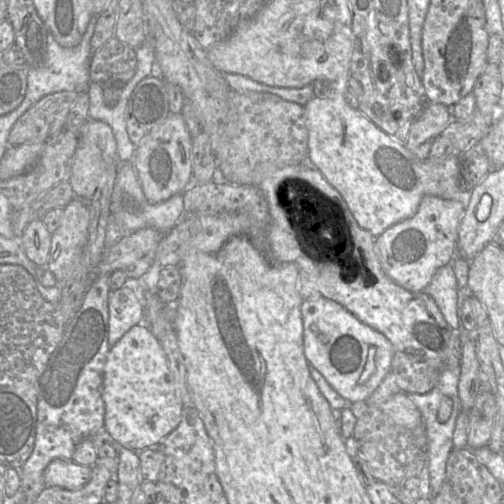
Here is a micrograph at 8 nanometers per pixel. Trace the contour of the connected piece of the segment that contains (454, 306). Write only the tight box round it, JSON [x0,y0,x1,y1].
[425,263,461,329]

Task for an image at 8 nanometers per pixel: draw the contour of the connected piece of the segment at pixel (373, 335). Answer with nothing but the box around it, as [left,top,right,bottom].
[301,298,395,404]

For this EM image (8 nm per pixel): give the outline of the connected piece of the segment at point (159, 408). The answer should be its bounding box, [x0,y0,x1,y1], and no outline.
[104,325,184,452]

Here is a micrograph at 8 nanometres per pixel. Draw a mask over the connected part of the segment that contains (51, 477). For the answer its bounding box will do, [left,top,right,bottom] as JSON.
[44,459,91,491]

